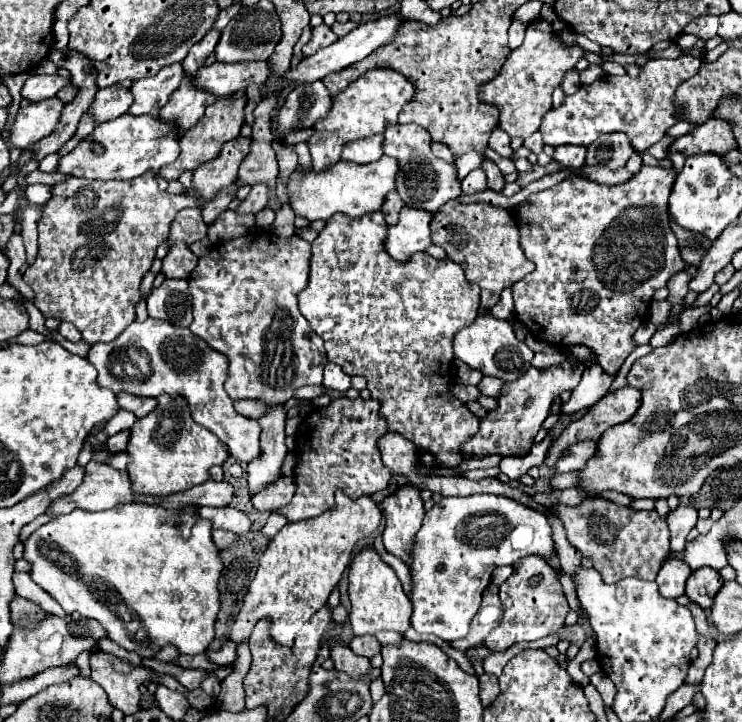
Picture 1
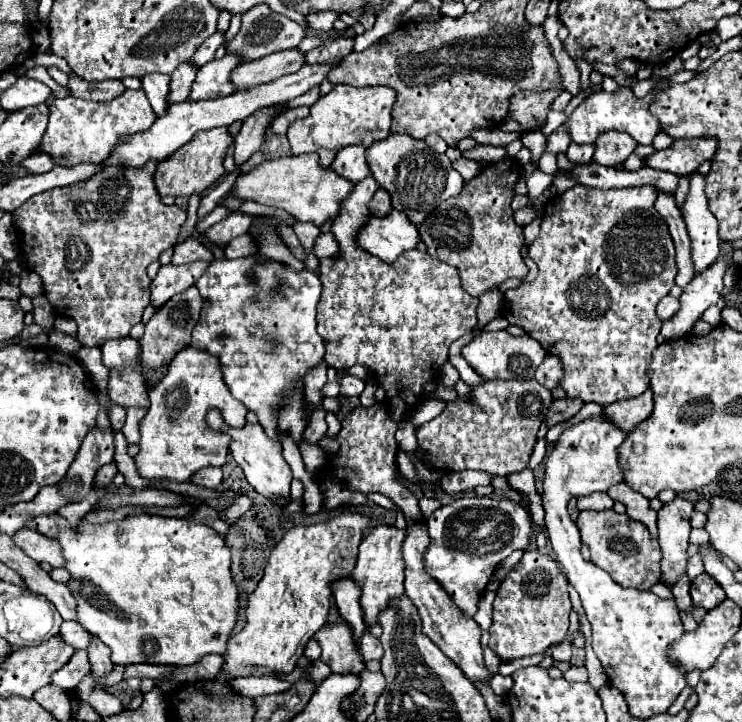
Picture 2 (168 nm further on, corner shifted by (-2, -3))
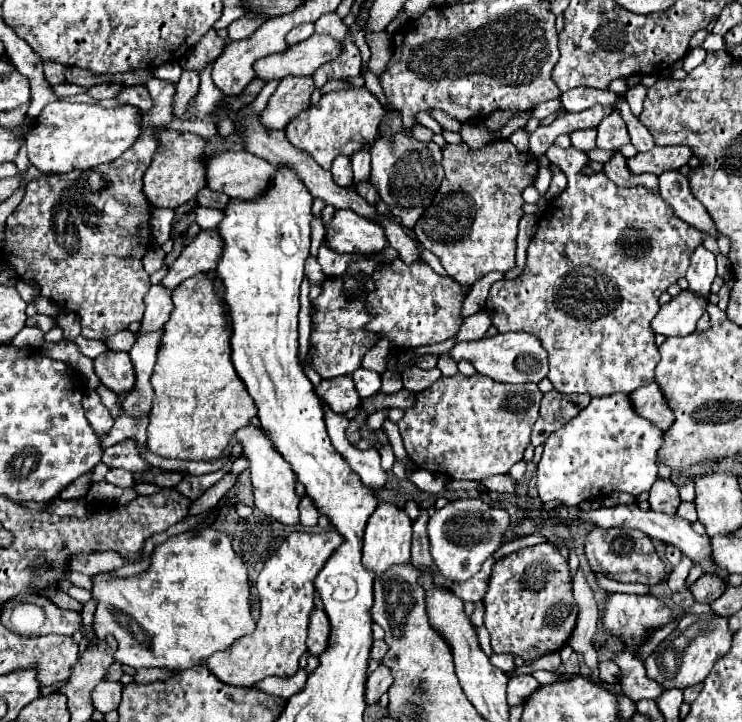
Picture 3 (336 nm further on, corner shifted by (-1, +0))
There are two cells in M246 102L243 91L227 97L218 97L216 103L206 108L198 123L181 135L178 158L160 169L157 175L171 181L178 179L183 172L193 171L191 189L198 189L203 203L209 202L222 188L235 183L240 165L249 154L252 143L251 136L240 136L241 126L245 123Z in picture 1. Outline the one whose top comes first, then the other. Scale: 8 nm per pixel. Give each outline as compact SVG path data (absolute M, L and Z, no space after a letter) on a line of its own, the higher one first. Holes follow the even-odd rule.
M243 91L227 97L218 97L216 103L206 108L198 123L181 135L178 158L160 169L157 175L166 181L176 180L183 172L196 171L205 162L214 161L220 155L224 144L240 135L241 126L245 123L244 107L247 105L246 102L247 98Z
M238 136L224 144L220 155L193 171L191 189L198 189L203 203L209 202L216 192L235 183L240 165L251 149L252 137Z

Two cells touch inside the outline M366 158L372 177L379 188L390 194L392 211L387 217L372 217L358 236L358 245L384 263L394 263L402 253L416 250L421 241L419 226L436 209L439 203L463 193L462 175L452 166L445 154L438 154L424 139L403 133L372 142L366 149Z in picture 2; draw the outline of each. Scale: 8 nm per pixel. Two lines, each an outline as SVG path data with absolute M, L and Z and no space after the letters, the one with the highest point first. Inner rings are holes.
M391 133L385 139L372 142L366 149L366 158L379 188L390 194L392 208L407 213L416 225L420 226L439 203L463 193L465 180L452 166L453 161L435 152L424 139Z
M392 211L387 217L372 217L358 236L358 245L384 263L394 263L402 253L416 250L420 243L420 230L407 213Z

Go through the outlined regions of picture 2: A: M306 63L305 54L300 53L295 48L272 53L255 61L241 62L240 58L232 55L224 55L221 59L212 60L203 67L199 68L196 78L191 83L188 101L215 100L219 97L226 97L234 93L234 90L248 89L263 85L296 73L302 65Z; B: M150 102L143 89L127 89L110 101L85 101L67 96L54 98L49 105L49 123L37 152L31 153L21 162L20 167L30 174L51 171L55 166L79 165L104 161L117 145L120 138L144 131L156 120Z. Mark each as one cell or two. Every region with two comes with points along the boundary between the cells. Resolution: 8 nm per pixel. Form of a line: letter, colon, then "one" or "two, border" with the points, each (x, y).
A: two, border (241, 63), (230, 72), (230, 82), (235, 89)
B: two, border (38, 151), (47, 152), (57, 165)

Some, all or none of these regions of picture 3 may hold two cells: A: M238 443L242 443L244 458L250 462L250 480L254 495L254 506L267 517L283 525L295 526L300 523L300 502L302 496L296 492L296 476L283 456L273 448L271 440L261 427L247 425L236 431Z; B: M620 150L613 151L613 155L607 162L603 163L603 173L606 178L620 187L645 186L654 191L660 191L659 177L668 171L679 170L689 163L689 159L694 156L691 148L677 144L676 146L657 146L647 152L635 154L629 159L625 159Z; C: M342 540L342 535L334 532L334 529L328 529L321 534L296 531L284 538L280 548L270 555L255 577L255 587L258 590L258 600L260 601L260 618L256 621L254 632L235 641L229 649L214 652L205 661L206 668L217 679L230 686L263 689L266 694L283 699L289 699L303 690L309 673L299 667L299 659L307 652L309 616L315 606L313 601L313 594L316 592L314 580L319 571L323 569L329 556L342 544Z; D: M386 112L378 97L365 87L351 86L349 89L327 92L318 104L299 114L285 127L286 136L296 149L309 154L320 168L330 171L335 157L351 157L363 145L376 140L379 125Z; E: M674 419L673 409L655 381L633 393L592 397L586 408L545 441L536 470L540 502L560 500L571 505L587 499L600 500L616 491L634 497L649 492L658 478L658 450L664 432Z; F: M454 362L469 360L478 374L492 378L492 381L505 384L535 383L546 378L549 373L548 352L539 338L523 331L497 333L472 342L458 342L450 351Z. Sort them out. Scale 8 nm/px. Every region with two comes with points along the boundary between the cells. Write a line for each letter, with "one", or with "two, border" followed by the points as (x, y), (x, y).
A: one
B: two, border (627, 159), (626, 167), (632, 173), (648, 172), (653, 173), (658, 178)
C: two, border (299, 667), (288, 677), (267, 676), (253, 686)
D: one
E: two, border (630, 393), (633, 407), (663, 433)
F: one

